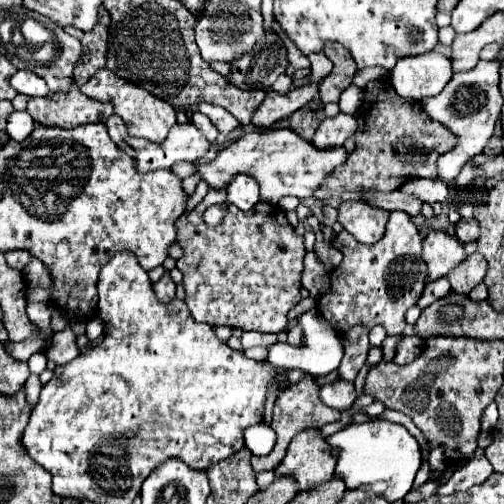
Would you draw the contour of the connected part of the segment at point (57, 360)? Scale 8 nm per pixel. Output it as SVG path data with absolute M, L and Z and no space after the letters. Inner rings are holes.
M65 327L63 331L55 333L53 335L53 345L45 351L47 361L53 363L53 365L63 365L63 363L71 361L73 357L77 357L79 349L75 345L75 339L77 339L77 335L73 333L71 327Z

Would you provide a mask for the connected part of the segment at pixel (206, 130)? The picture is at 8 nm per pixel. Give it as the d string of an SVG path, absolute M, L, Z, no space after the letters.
M195 111L193 113L193 121L191 123L195 123L195 127L213 143L215 139L217 139L217 135L219 135L219 131L215 129L215 125L203 115L203 113L199 113L199 111Z

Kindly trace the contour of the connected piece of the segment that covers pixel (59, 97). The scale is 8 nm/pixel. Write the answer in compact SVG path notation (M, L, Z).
M73 83L71 93L49 93L47 97L33 97L27 111L45 127L75 129L85 123L105 123L113 115L111 103L89 99Z

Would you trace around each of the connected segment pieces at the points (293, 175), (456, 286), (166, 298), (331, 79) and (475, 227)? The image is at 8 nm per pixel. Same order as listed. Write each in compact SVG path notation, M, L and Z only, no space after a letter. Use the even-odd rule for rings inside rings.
M265 129L239 137L229 147L219 151L211 163L175 163L171 171L177 177L199 173L201 179L211 189L227 189L235 179L235 175L245 173L259 183L261 201L275 205L285 195L295 195L299 199L311 197L315 189L319 189L321 183L327 179L327 175L345 159L347 159L347 151L343 147L321 151L315 149L309 141L303 141L291 129Z
M473 253L449 273L451 291L459 295L469 295L469 291L483 281L485 273L487 273L485 257L481 253Z
M165 273L157 283L153 283L153 291L161 303L169 303L175 299L175 283L169 273Z
M325 43L323 53L333 61L333 71L323 79L319 95L323 103L337 103L339 95L353 83L357 69L353 57L339 43Z
M461 219L455 225L455 235L457 235L457 239L463 245L467 245L471 241L477 241L477 237L479 237L479 223L475 219L469 219L469 221L467 219Z

